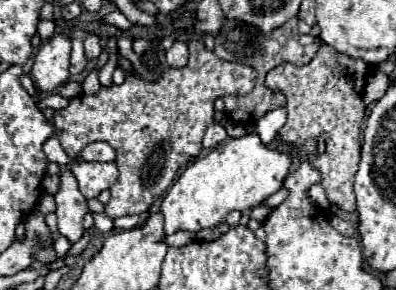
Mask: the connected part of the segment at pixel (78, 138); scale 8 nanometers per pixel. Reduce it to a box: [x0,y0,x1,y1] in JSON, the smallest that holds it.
[53,40,257,218]

